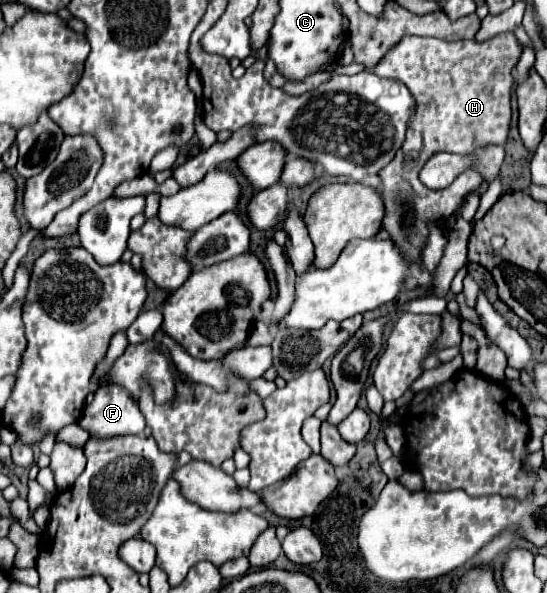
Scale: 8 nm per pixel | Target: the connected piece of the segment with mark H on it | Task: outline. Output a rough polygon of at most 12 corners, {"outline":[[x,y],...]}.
{"outline":[[404,36],[374,68],[416,102],[380,170],[384,228],[420,262],[428,222],[482,184],[432,190],[436,152],[506,144],[522,44]]}

